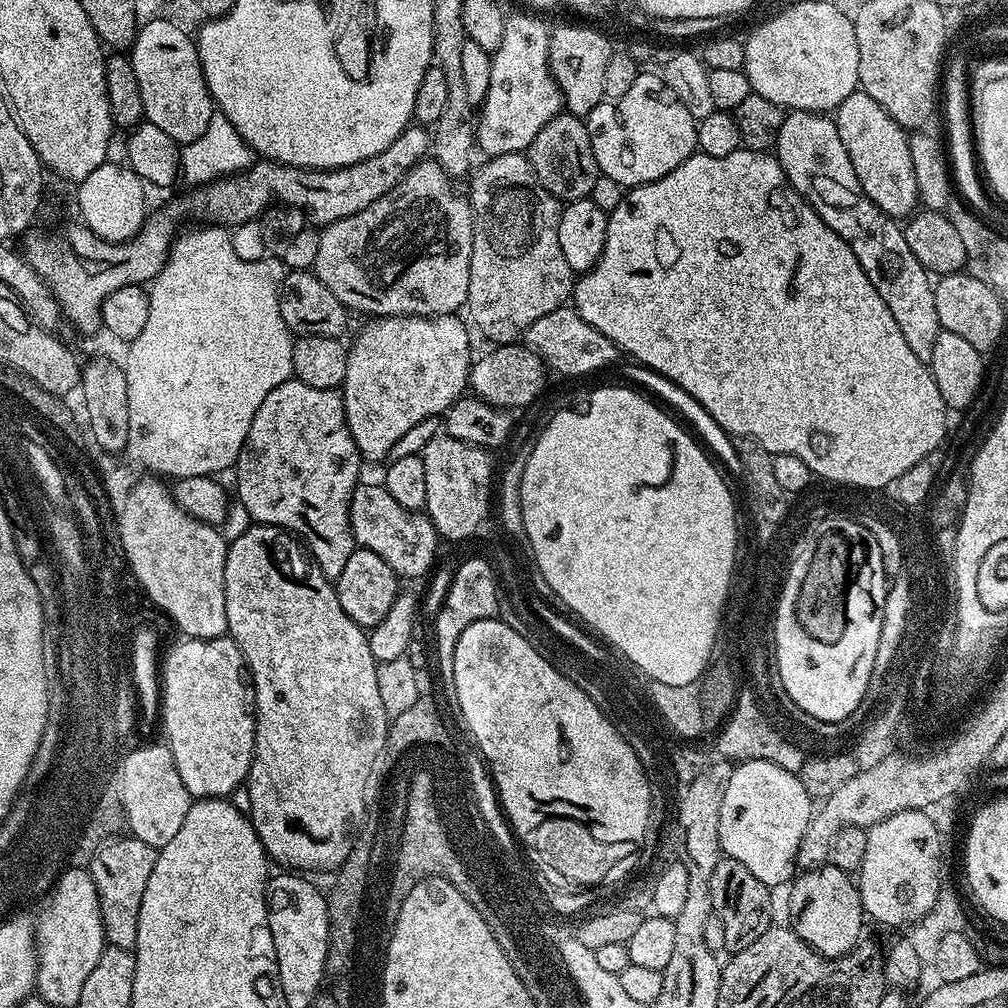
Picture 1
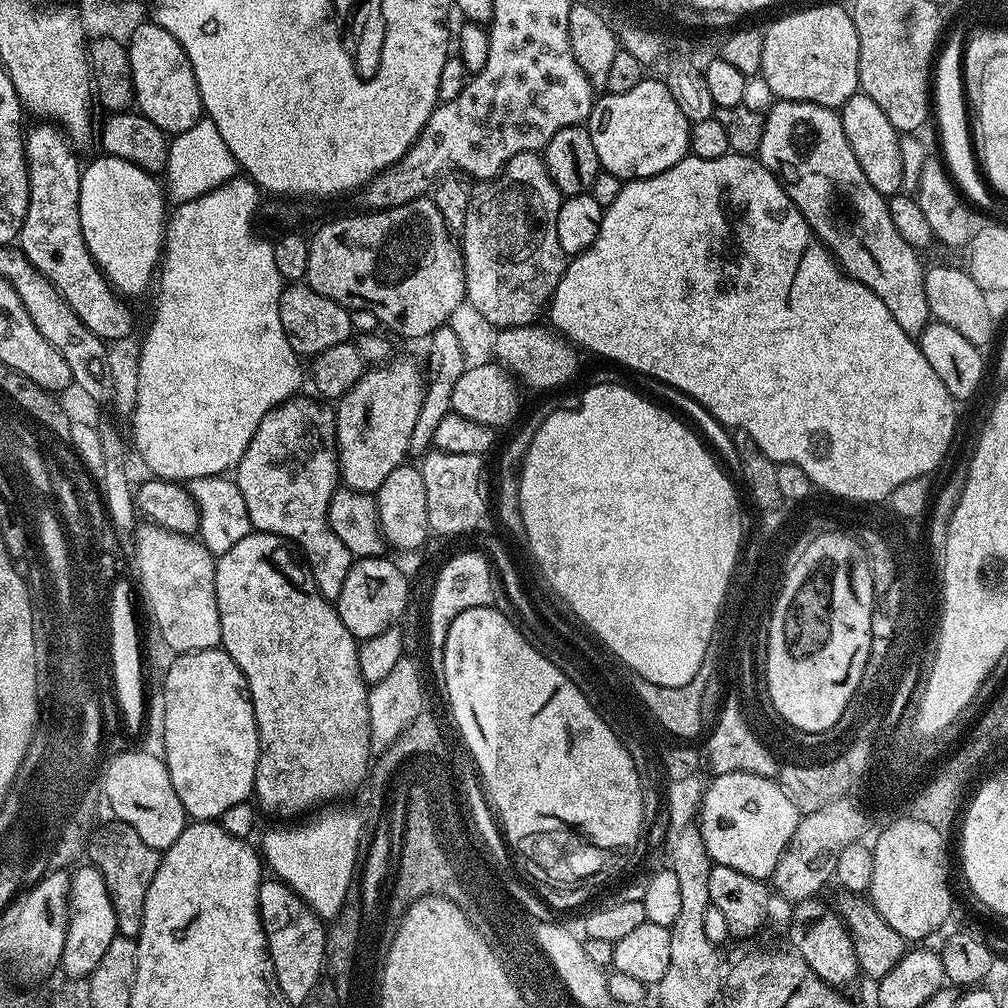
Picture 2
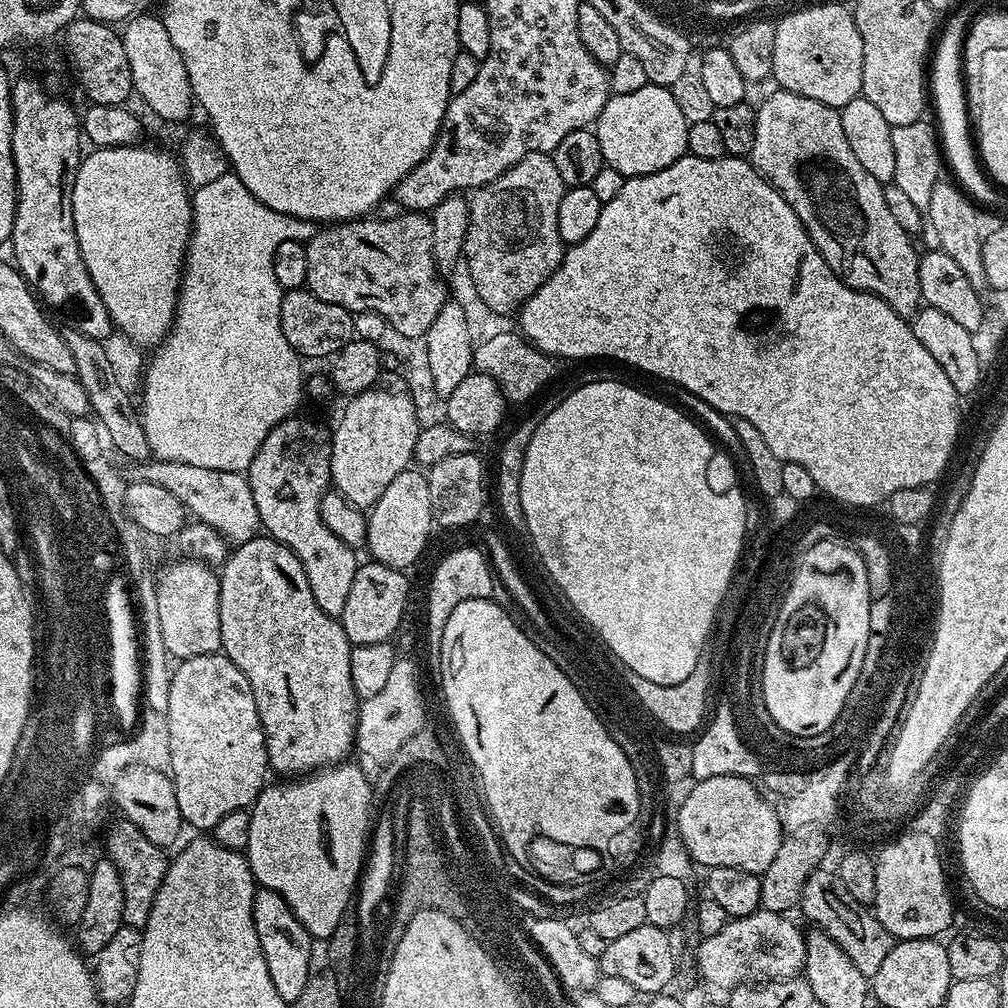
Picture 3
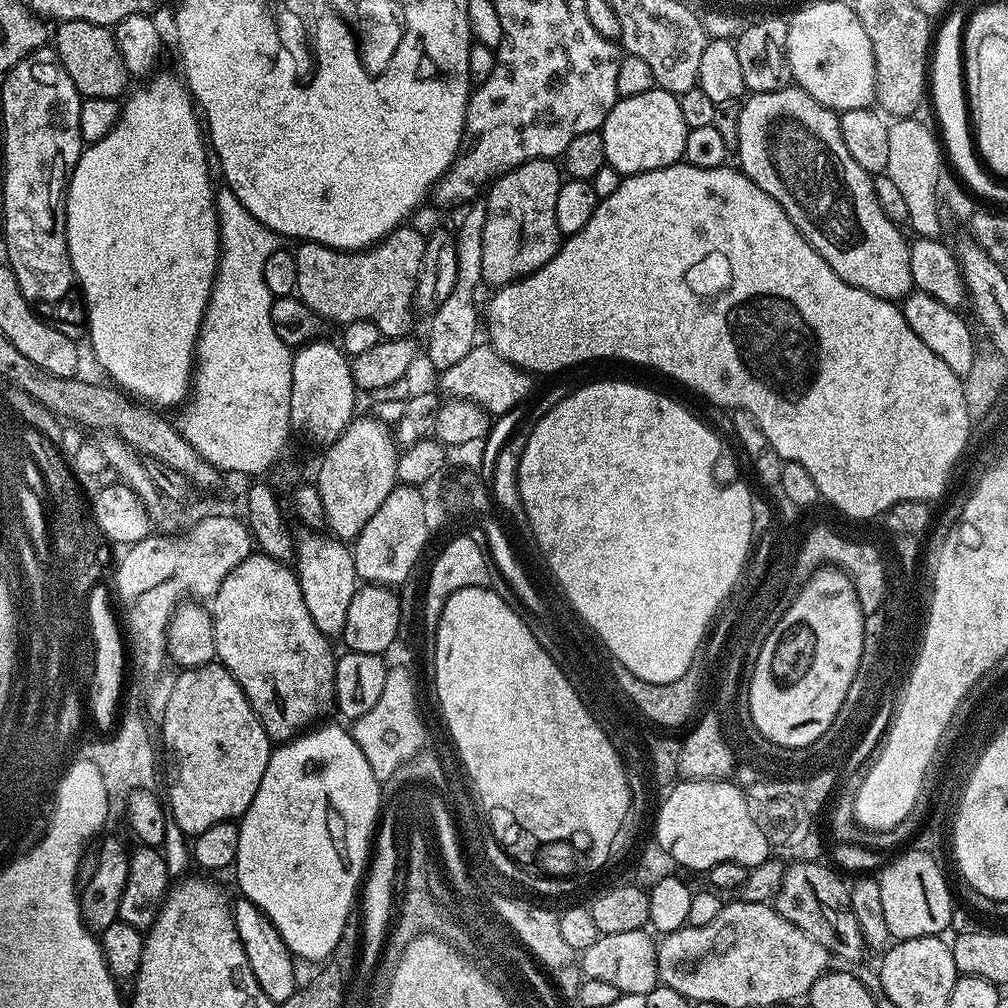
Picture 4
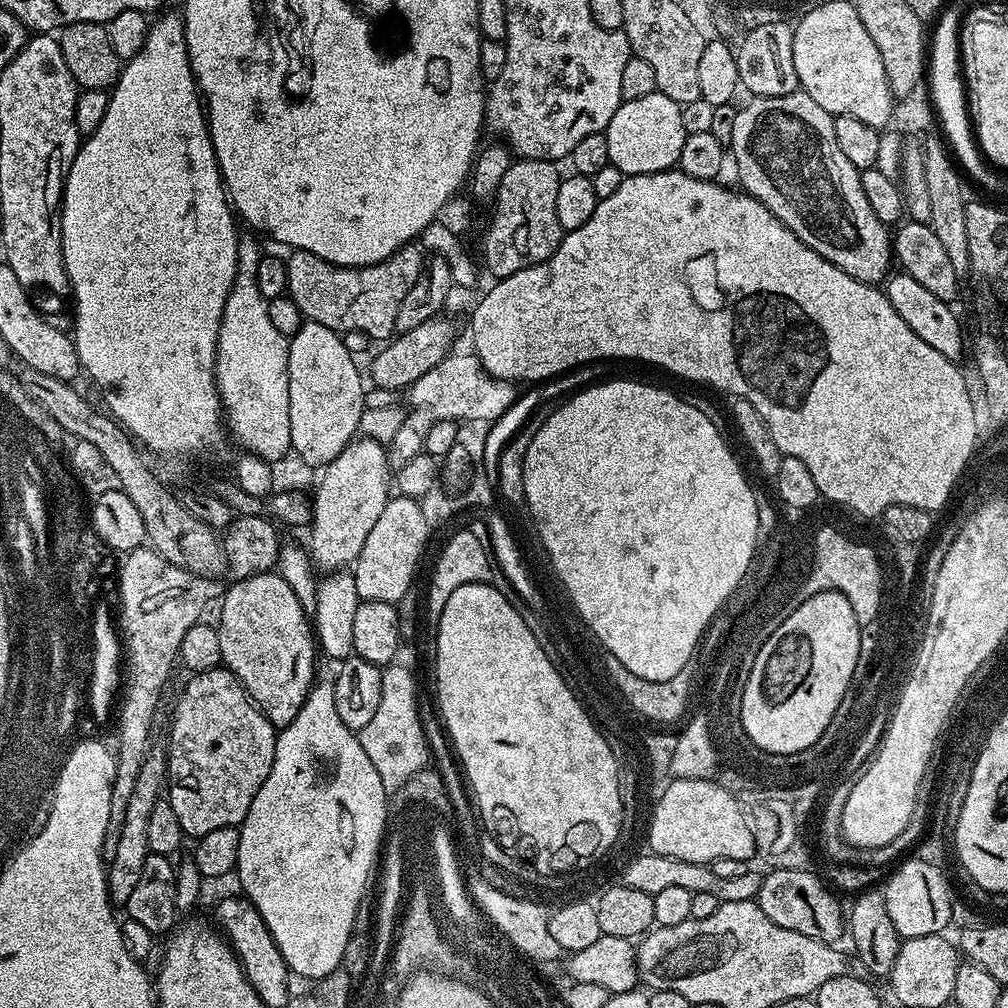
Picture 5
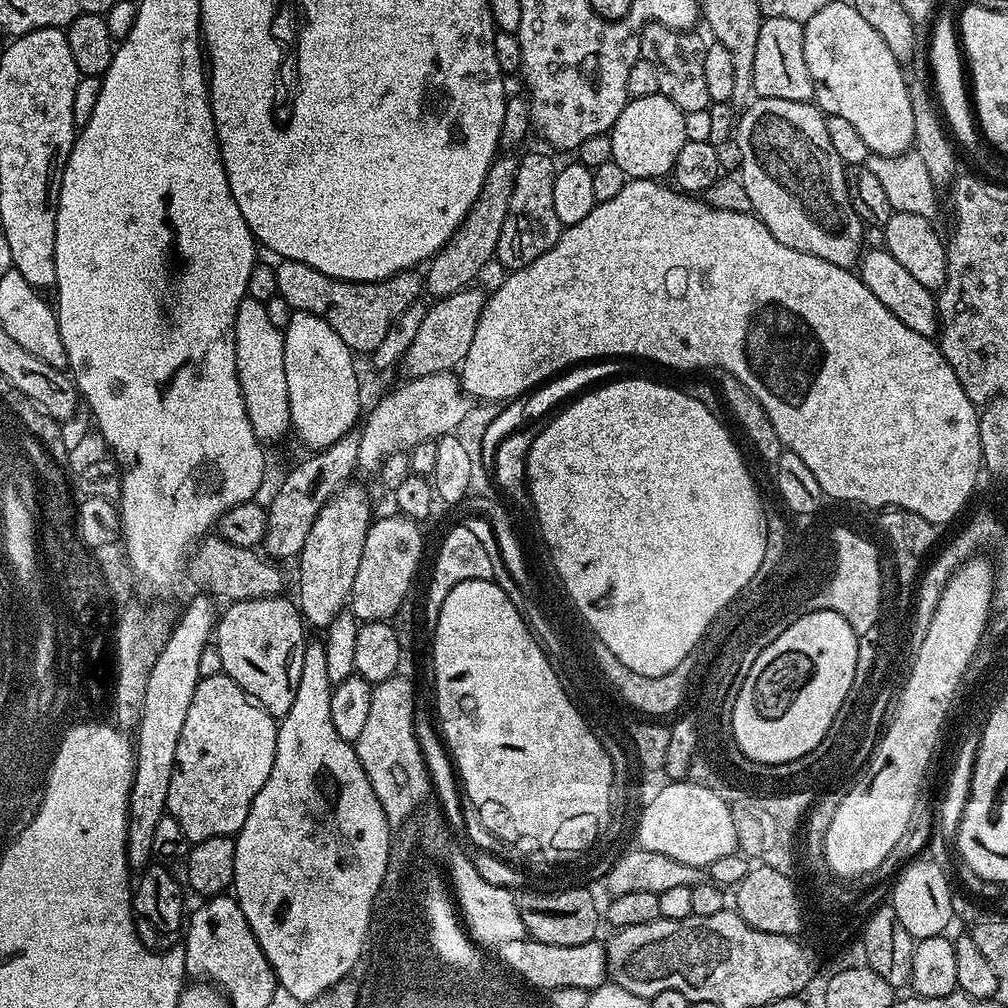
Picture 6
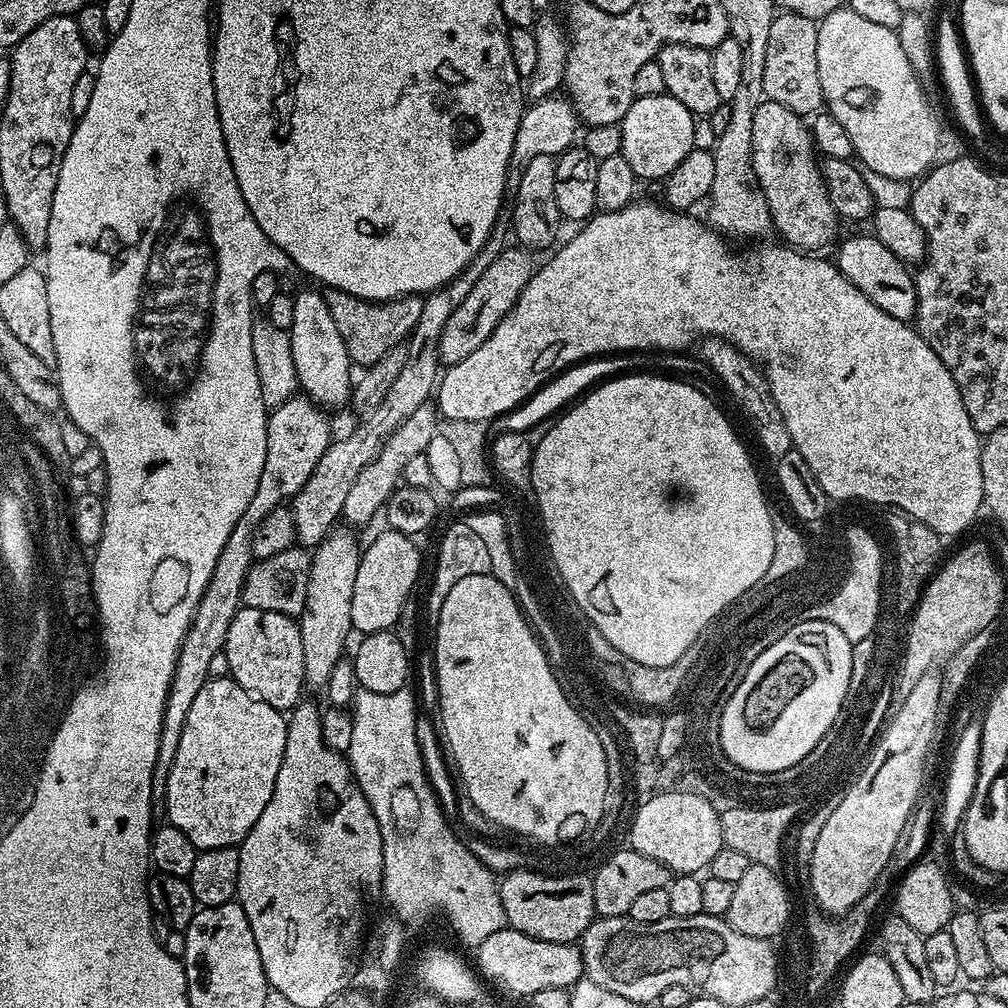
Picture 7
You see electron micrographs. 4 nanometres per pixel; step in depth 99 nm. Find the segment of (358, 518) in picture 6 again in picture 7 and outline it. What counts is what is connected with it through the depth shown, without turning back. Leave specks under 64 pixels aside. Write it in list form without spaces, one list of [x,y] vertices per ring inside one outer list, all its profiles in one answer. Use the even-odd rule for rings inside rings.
[[[341,530],[329,532],[312,552],[312,565],[308,575],[308,590],[304,612],[298,617],[304,659],[304,683],[323,689],[337,661],[343,655],[342,648],[353,631],[350,618],[350,598],[354,598],[354,582],[358,578],[358,562],[362,544]]]

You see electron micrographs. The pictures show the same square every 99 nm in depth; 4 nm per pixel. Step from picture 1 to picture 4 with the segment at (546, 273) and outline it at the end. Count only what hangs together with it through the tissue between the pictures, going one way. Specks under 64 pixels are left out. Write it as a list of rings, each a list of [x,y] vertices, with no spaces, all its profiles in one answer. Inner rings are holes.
[[[555,159],[528,160],[492,181],[486,192],[488,213],[482,231],[481,278],[485,285],[513,284],[554,258],[562,243],[556,217],[561,183],[562,172]]]

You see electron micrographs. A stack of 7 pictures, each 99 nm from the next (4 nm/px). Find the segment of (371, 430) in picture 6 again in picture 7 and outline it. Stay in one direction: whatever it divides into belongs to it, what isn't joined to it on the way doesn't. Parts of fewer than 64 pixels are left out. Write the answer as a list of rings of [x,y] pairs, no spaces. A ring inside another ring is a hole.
[[[423,406],[414,410],[414,414],[407,416],[402,423],[395,425],[388,433],[380,446],[378,455],[364,467],[362,474],[358,474],[358,482],[354,482],[353,488],[350,489],[350,495],[346,497],[346,506],[342,513],[343,523],[365,526],[370,522],[370,518],[374,517],[376,510],[387,505],[388,499],[398,487],[398,481],[404,475],[407,460],[414,458],[414,454],[426,452],[432,436],[438,432],[436,427],[438,412],[435,407],[430,407],[432,406]]]

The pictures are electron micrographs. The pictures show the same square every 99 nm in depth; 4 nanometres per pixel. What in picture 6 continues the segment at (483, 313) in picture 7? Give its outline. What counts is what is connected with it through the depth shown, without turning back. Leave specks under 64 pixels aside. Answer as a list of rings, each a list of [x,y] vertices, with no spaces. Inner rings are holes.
[[[469,286],[463,292],[456,292],[452,296],[445,296],[437,299],[436,304],[427,309],[425,317],[422,320],[422,326],[418,329],[418,334],[414,337],[414,342],[406,350],[402,364],[408,367],[408,376],[415,378],[417,376],[433,376],[439,372],[452,372],[459,369],[466,358],[466,350],[470,350],[470,342],[474,342],[474,330],[478,330],[478,318],[484,309],[486,292],[477,286]]]

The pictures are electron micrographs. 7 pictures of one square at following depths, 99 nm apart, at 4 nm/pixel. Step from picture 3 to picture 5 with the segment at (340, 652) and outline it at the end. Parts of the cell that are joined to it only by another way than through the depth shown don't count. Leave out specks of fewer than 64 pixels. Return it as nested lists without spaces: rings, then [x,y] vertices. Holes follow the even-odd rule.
[[[275,571],[259,572],[229,585],[218,623],[223,663],[238,677],[260,713],[279,730],[296,717],[318,672],[313,625],[292,587]]]

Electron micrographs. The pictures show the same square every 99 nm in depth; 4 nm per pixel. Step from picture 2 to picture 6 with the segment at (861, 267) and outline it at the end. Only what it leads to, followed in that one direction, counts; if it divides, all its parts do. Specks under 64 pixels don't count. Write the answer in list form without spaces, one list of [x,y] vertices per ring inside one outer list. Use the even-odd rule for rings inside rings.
[[[765,96],[753,99],[745,108],[748,109],[739,113],[734,140],[740,143],[740,180],[752,203],[751,211],[759,216],[770,234],[782,242],[782,246],[814,254],[826,262],[834,262],[834,266],[839,268],[851,269],[859,261],[865,247],[866,225],[852,205],[846,166],[838,154],[834,154],[834,146],[830,146],[825,113],[815,103],[806,100],[790,102],[786,98]]]

